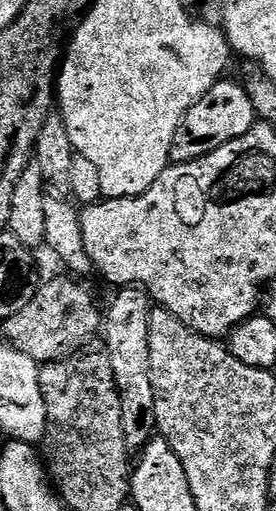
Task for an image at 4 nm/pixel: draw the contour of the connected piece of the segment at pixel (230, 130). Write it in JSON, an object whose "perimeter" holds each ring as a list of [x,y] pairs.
{"perimeter":[[[219,80],[180,120],[180,128],[176,128],[176,136],[170,149],[171,163],[191,162],[197,158],[216,152],[224,144],[247,134],[254,127],[256,115],[252,108],[252,100],[248,100],[248,92],[241,81],[226,82]]]}

